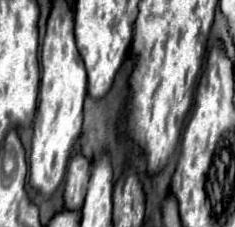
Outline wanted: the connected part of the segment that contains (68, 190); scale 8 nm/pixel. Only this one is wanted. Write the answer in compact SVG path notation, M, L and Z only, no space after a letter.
M83 155L71 157L67 167L67 177L65 177L65 189L63 189L65 209L81 211L87 193L89 175L91 175L91 161Z

